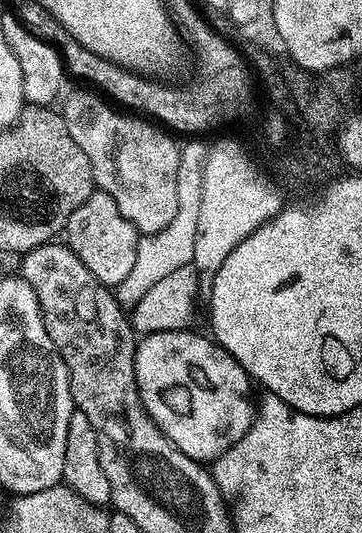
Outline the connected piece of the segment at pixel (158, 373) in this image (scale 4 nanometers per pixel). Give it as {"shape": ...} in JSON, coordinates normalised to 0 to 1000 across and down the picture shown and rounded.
{"shape":[[[528,615],[448,619],[392,629],[373,651],[373,704],[395,764],[406,767],[434,803],[445,803],[450,816],[483,835],[486,844],[511,848],[511,856],[522,856],[536,867],[580,871],[624,844],[644,841],[644,833],[655,833],[655,826],[666,826],[677,811],[688,811],[710,762],[699,747],[693,754],[699,711],[677,698],[669,679],[657,679],[569,625],[536,627],[533,621]]]}

